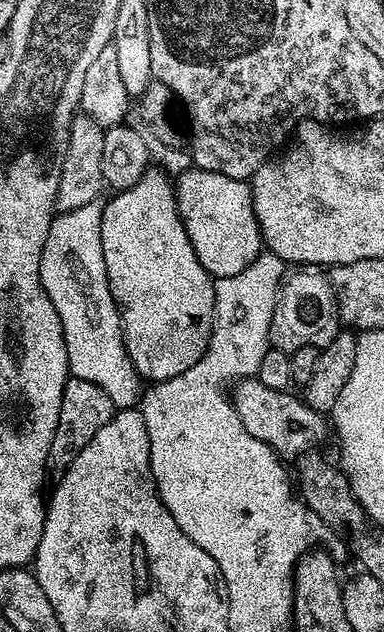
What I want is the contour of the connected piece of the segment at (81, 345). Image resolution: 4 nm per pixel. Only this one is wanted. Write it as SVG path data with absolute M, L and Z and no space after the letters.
M95 201L80 205L80 209L55 214L48 229L48 241L44 241L44 253L40 257L40 281L44 293L48 293L48 301L56 307L64 329L69 374L80 381L92 381L92 385L104 389L104 393L112 397L114 408L134 409L139 406L144 383L126 352L126 343L122 340L122 319L108 285L108 269L104 269L104 241L100 241L102 209L103 204Z

